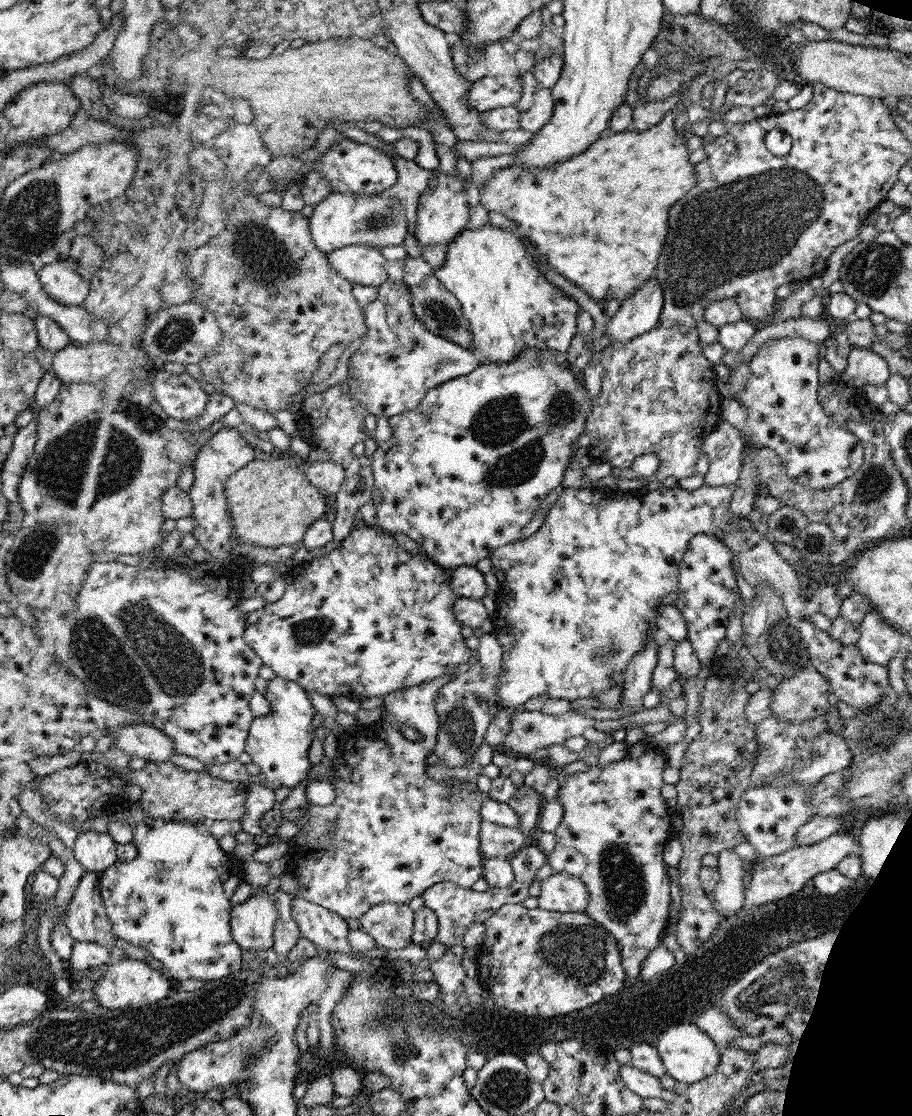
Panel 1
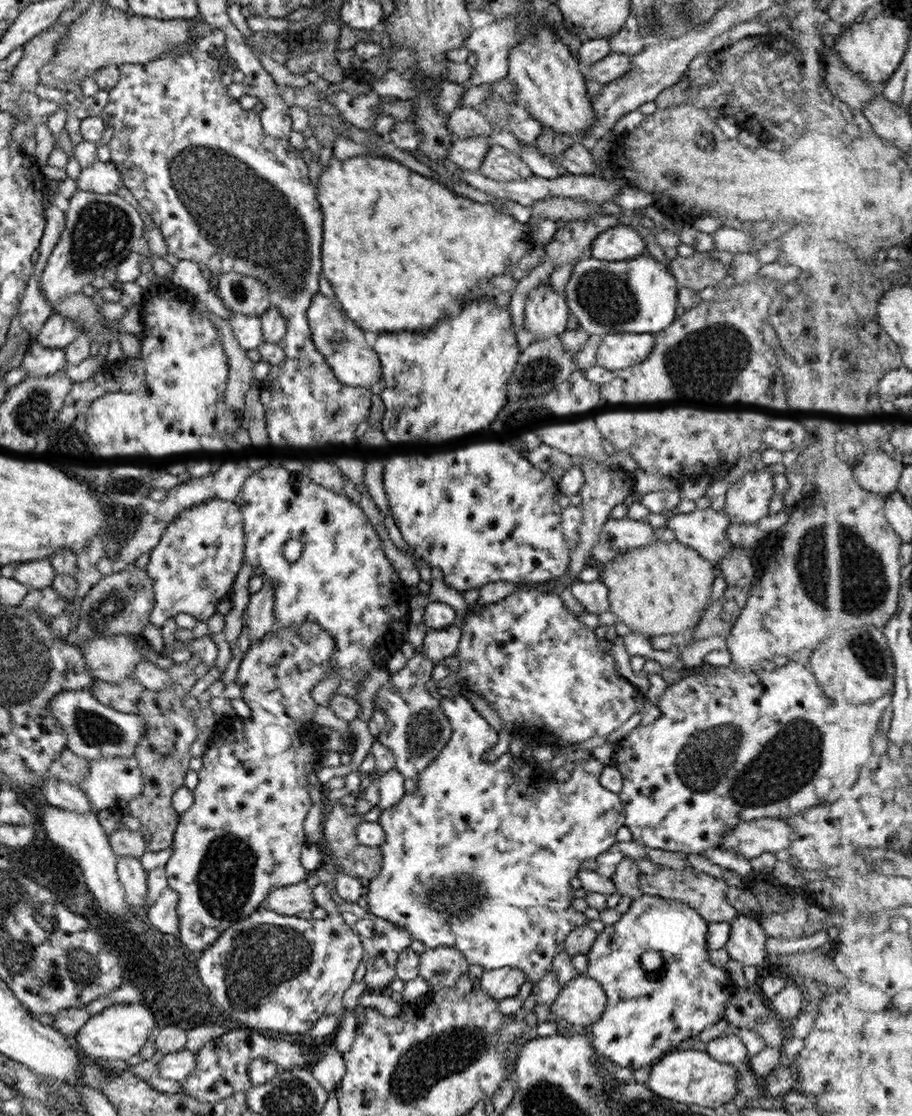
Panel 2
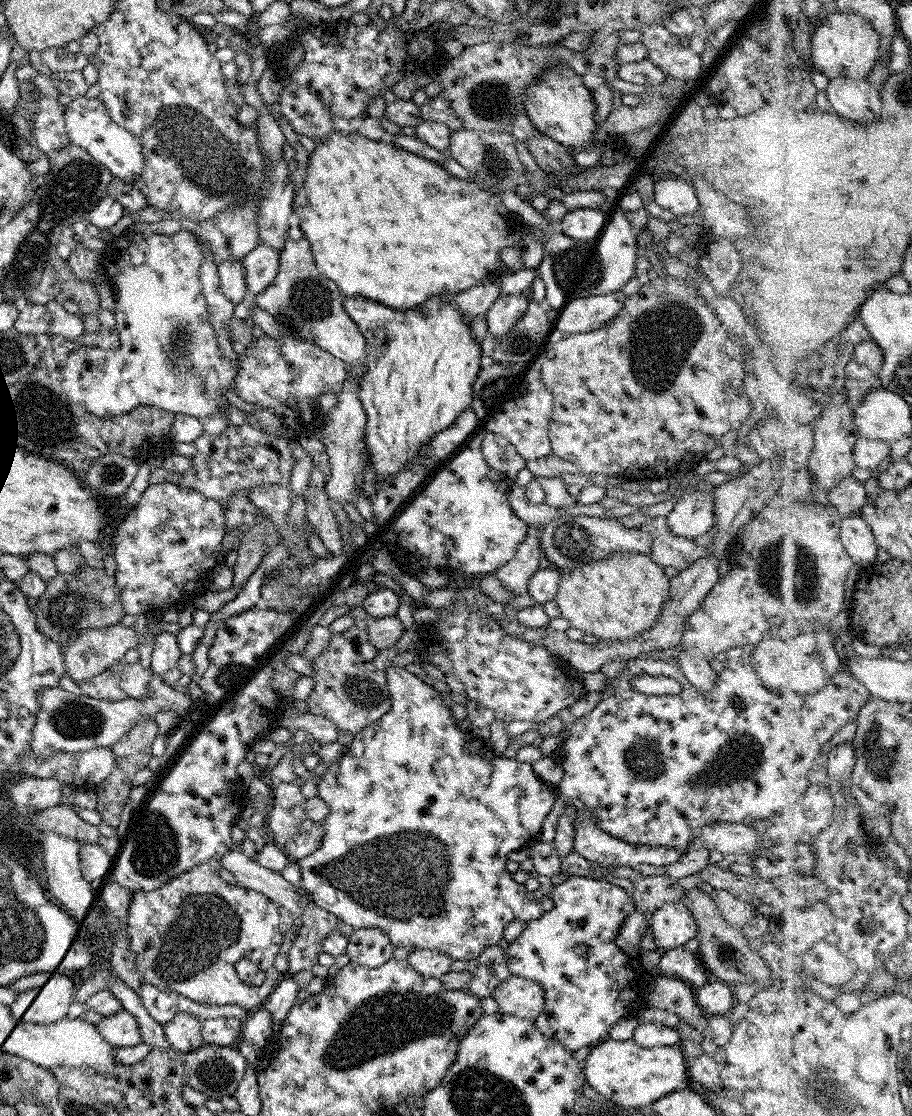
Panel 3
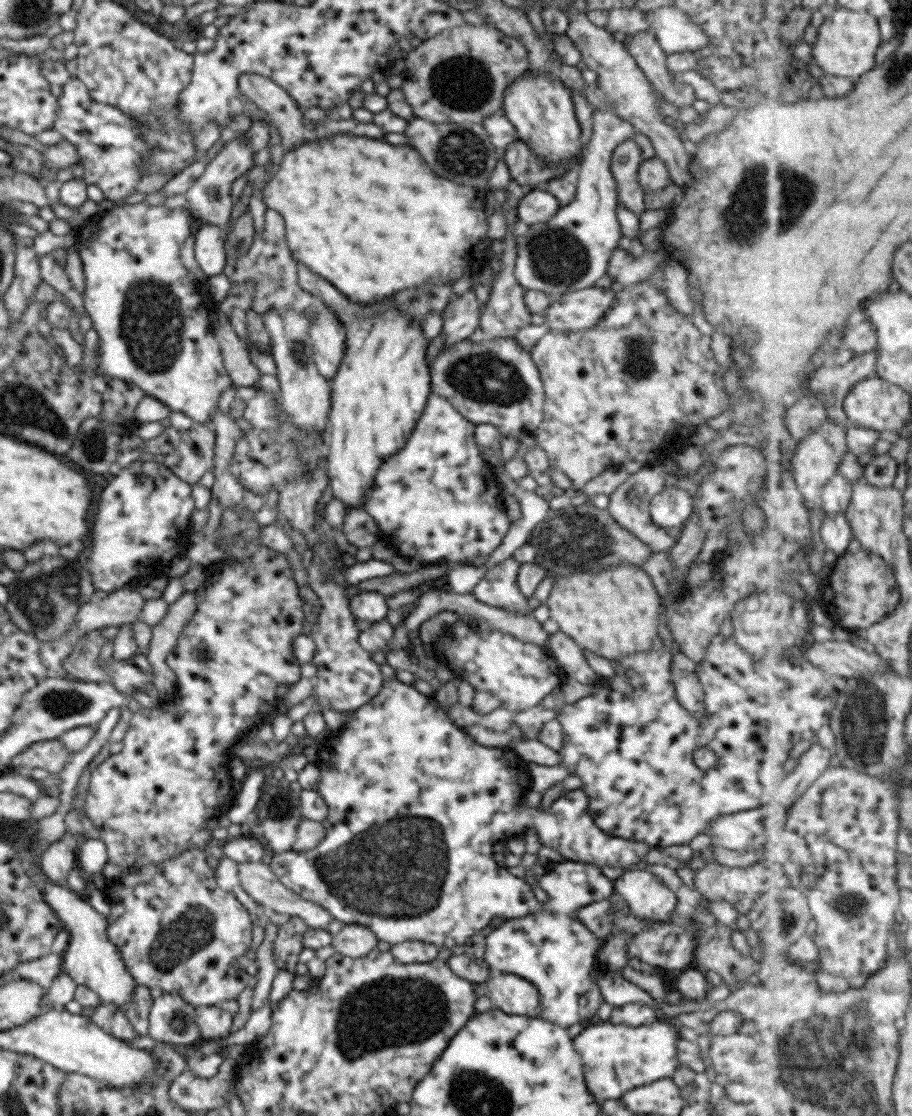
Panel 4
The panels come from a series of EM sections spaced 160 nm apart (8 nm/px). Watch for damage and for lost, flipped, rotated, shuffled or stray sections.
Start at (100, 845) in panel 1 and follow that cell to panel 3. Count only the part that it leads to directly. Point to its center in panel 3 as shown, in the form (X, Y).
(672, 925)

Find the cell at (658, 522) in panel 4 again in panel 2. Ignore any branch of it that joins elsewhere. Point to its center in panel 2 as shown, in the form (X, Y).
(748, 501)

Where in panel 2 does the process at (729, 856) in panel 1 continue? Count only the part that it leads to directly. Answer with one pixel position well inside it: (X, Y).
(131, 875)

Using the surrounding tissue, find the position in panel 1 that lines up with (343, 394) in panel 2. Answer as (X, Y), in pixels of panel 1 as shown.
(620, 364)

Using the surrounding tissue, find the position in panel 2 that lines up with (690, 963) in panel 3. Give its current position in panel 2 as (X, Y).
(754, 968)

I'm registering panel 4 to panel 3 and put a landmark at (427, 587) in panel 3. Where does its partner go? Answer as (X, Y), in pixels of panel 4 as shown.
(418, 582)

